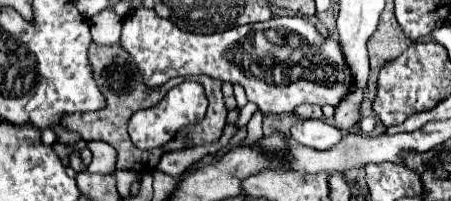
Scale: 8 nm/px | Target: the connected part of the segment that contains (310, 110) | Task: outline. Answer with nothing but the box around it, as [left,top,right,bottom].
[293,104,323,119]

